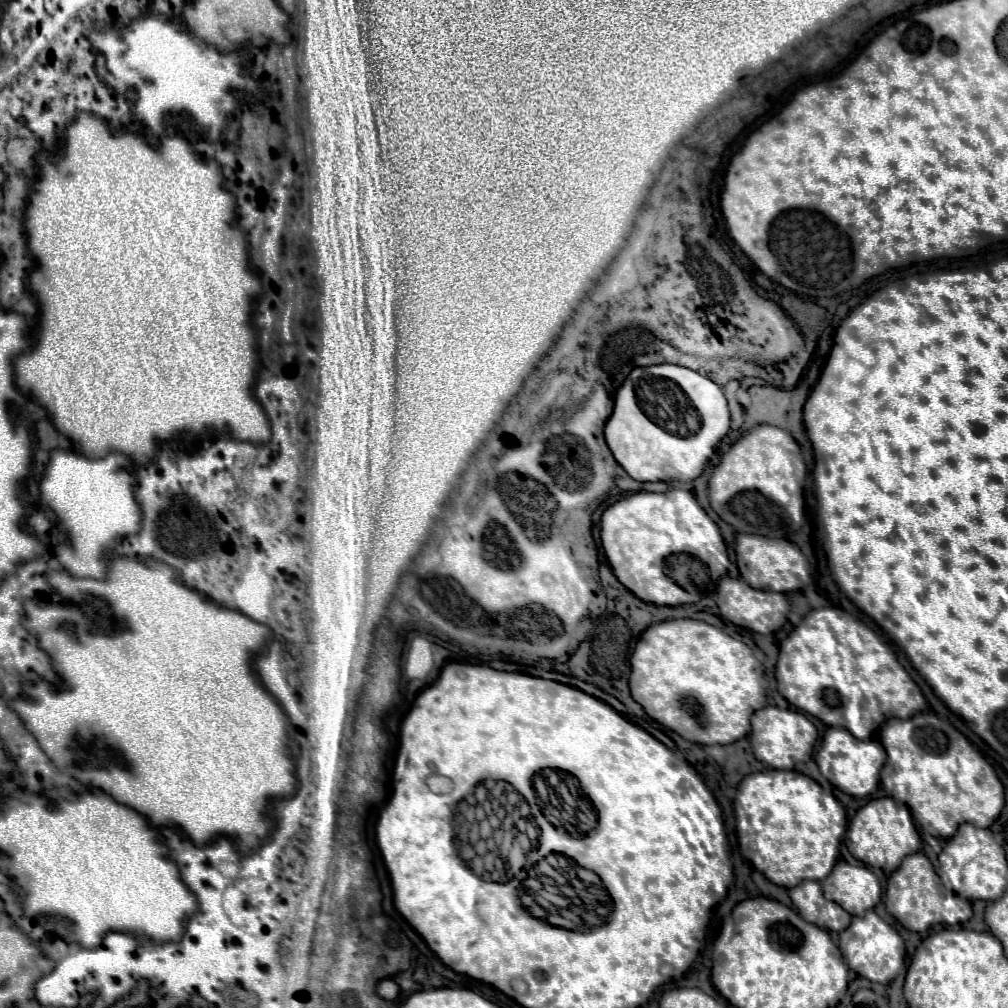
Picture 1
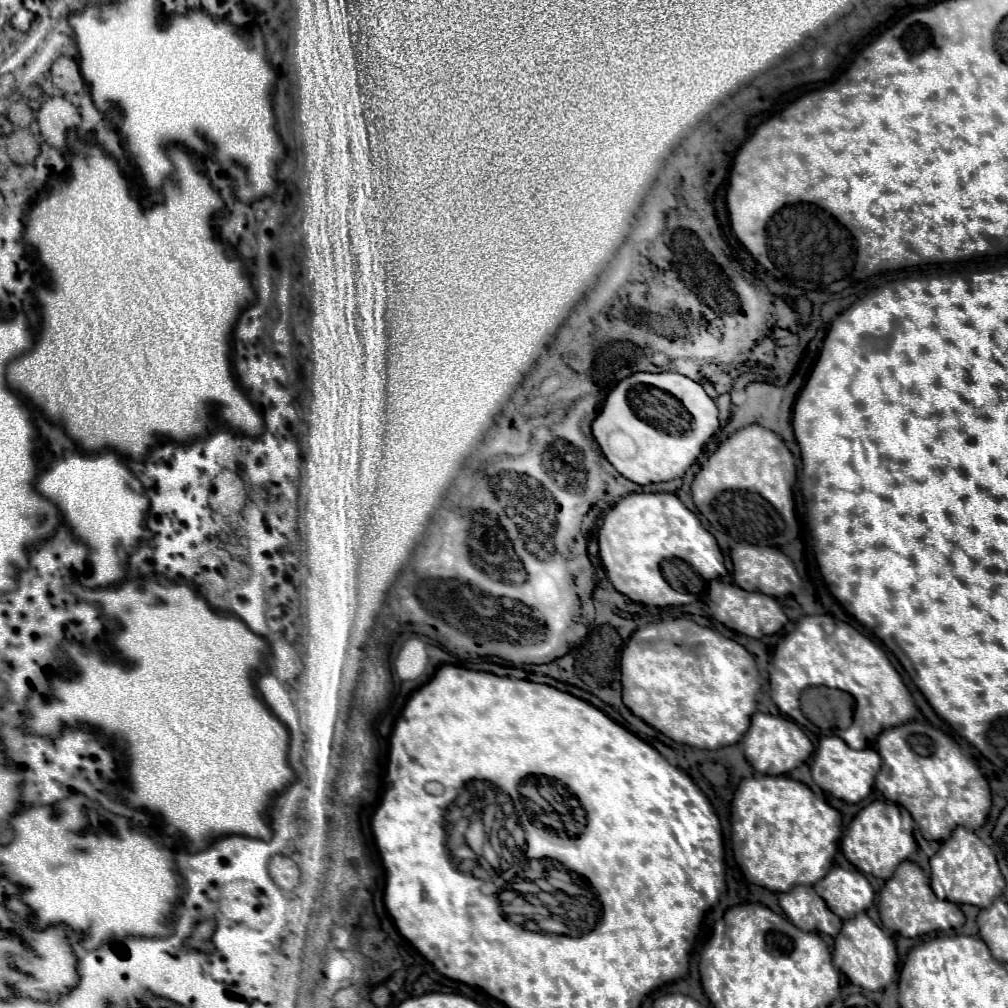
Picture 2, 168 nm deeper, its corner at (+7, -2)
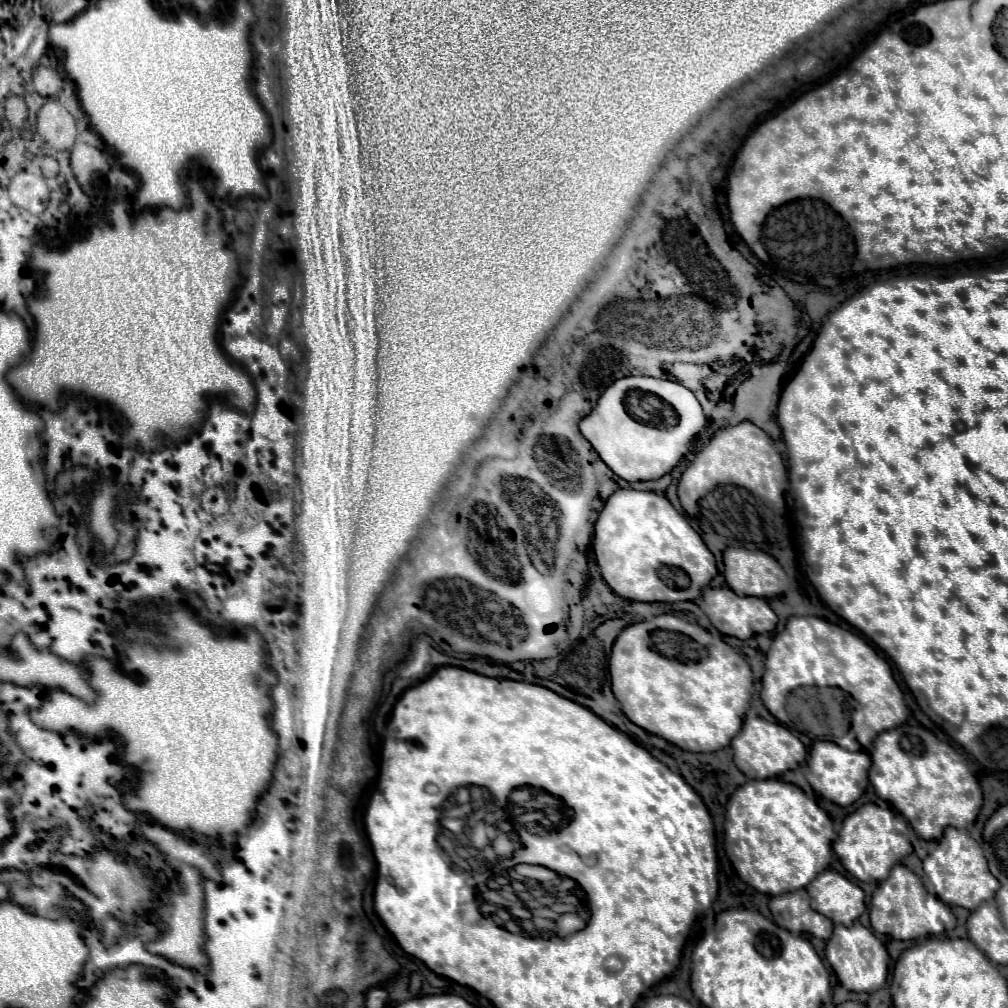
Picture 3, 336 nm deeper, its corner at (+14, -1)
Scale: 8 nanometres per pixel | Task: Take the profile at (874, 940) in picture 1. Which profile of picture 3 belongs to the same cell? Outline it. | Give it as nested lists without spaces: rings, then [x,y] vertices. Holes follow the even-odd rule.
[[[854,921],[850,927],[836,925],[832,937],[826,943],[826,959],[836,971],[840,983],[850,991],[866,991],[872,993],[886,983],[888,975],[888,951],[880,939],[874,937],[870,929],[866,929],[860,921]]]

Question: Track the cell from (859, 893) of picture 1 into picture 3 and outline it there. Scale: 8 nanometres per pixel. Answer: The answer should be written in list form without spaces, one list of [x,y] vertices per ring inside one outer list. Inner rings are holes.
[[[832,869],[822,871],[806,887],[806,891],[810,895],[810,903],[814,911],[846,927],[854,919],[858,919],[866,909],[864,891],[854,881]]]

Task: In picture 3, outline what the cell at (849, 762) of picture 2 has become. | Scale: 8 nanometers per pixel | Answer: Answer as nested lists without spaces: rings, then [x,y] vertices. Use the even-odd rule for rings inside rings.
[[[816,741],[809,749],[806,767],[806,779],[812,789],[830,799],[836,805],[852,805],[864,793],[868,785],[868,769],[872,761],[870,755],[864,751],[846,751],[832,741]]]

